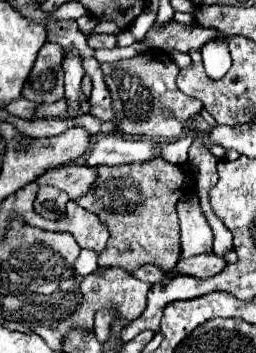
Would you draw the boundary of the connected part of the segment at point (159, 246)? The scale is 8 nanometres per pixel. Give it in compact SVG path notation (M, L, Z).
M150 159L148 163L126 163L116 167L98 167L98 179L88 189L84 199L76 203L86 211L98 215L110 231L110 239L106 249L98 257L100 267L122 267L126 271L134 271L146 263L158 265L162 269L172 269L180 259L180 225L176 217L176 203L186 195L186 189L194 187L194 179L184 175L178 165L172 165L164 159Z

